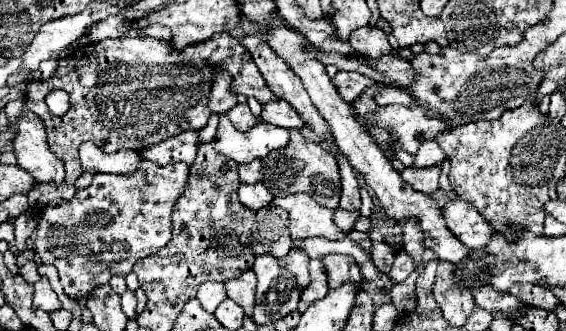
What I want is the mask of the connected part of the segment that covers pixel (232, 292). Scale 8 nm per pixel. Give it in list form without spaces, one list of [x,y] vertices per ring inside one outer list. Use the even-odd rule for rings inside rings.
[[[252,269],[240,273],[236,279],[228,279],[224,281],[226,285],[226,293],[232,301],[236,301],[246,315],[252,315],[252,307],[254,307],[254,289],[256,289],[256,275]]]

